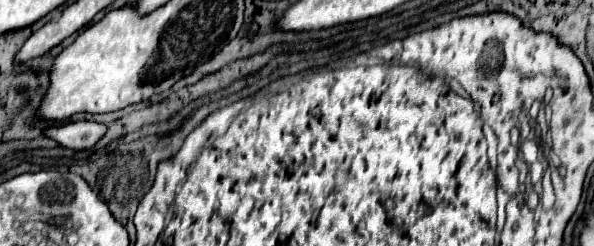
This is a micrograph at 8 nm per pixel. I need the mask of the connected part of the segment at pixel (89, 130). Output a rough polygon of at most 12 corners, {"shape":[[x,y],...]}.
{"shape":[[80,120],[48,128],[46,136],[72,150],[90,150],[106,124]]}

